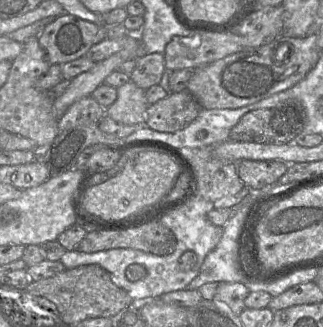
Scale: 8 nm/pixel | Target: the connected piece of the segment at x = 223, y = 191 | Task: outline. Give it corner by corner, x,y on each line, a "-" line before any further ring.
225,163
213,177
209,199
214,208
232,209
250,193
238,175
236,164

